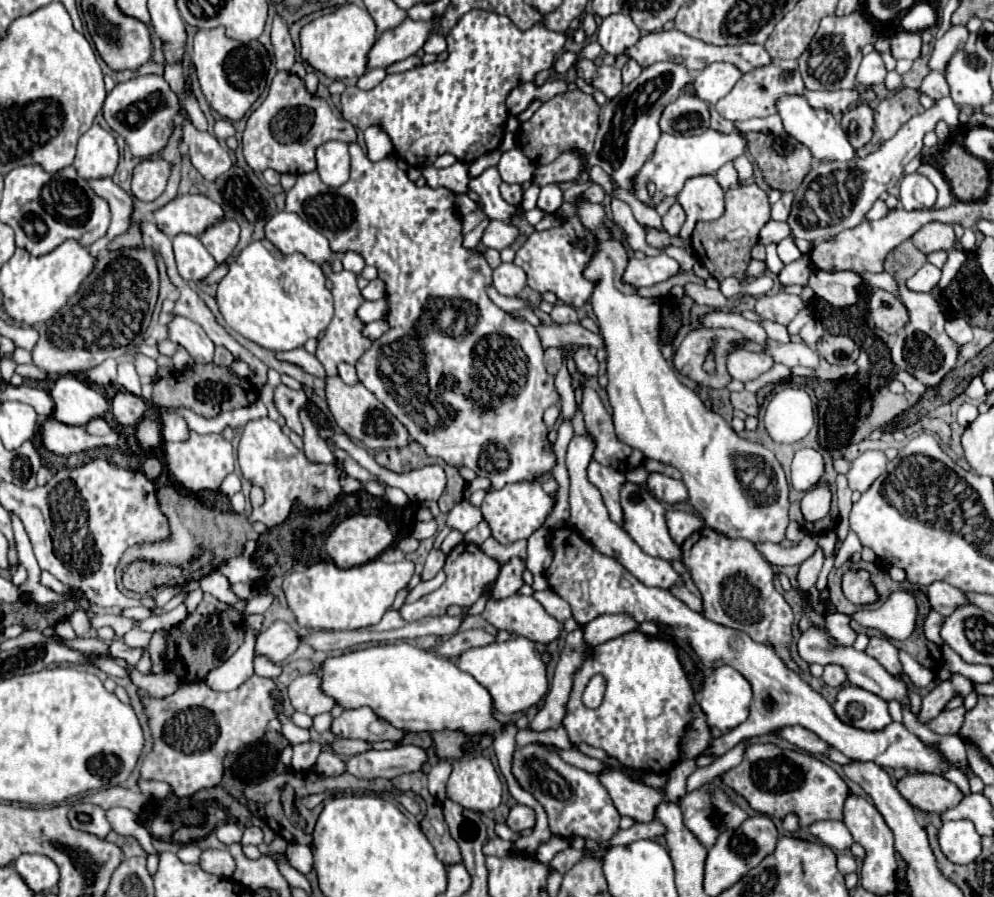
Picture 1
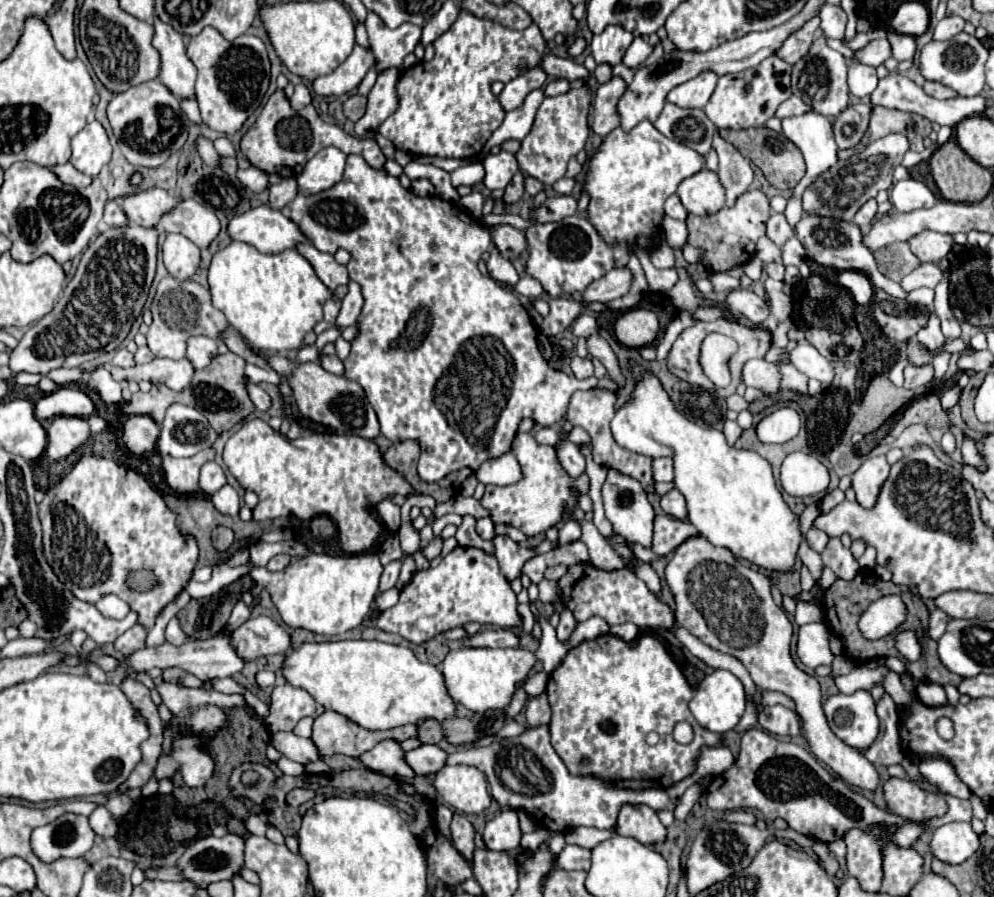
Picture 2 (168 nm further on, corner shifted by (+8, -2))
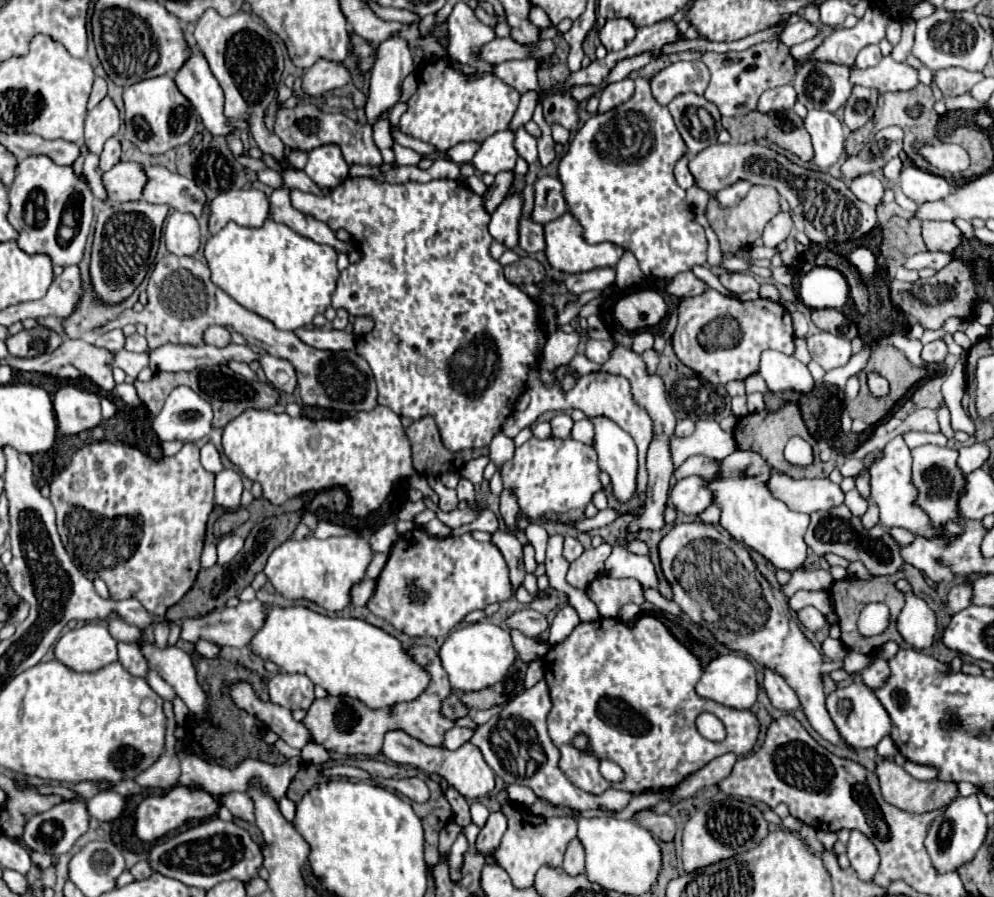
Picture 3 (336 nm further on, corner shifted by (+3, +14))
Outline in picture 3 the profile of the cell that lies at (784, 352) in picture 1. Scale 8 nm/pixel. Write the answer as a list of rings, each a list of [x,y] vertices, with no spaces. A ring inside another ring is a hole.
[[[819,332],[807,336],[807,346],[811,358],[823,368],[833,370],[845,366],[851,358],[851,344],[845,338],[831,336],[829,332]]]

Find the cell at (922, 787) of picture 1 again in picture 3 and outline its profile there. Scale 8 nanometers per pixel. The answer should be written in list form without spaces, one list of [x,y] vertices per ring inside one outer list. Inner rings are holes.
[[[881,760],[875,772],[881,782],[883,798],[905,812],[923,814],[947,806],[957,798],[957,786],[953,782],[917,780],[893,760]]]

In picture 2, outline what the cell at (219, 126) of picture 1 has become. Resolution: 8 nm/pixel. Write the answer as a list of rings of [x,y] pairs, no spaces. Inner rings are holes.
[[[226,136],[214,140],[214,148],[216,148],[216,152],[218,152],[220,156],[236,156],[234,146],[232,146],[232,142],[230,142]]]

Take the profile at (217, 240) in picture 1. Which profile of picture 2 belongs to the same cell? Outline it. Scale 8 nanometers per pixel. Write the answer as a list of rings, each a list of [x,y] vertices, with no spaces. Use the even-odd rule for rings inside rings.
[[[182,198],[170,212],[164,212],[158,224],[166,232],[184,234],[198,248],[208,248],[220,232],[220,222],[214,212],[190,198]]]

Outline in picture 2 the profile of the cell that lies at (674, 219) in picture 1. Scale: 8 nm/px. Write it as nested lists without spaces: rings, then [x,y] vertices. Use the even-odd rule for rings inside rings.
[[[672,194],[672,196],[666,200],[664,210],[666,210],[666,216],[676,218],[676,220],[686,220],[686,216],[688,216],[688,212],[686,212],[686,208],[682,206],[678,194]]]

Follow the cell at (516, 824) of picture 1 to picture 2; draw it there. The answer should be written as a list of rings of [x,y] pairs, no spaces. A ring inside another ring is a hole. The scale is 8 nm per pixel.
[[[502,810],[496,818],[492,818],[484,828],[484,844],[488,850],[516,850],[520,848],[520,826],[514,810]]]

